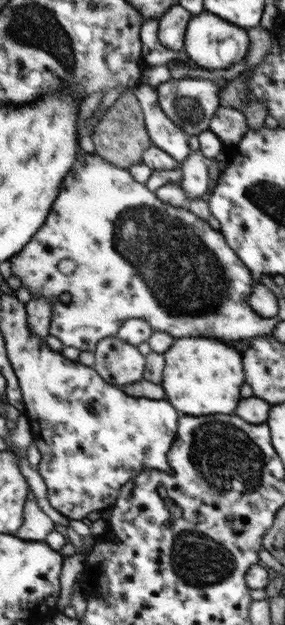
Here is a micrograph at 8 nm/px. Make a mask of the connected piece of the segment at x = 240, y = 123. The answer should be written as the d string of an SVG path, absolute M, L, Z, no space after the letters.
M222 106L214 113L208 127L225 146L238 144L248 128L246 117L240 110Z

